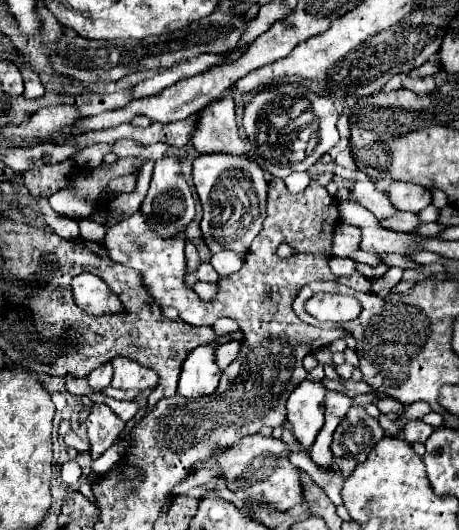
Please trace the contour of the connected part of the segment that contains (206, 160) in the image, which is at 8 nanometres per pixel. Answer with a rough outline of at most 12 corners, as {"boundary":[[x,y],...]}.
{"boundary":[[200,154],[210,252],[246,254],[266,218],[262,168]]}

